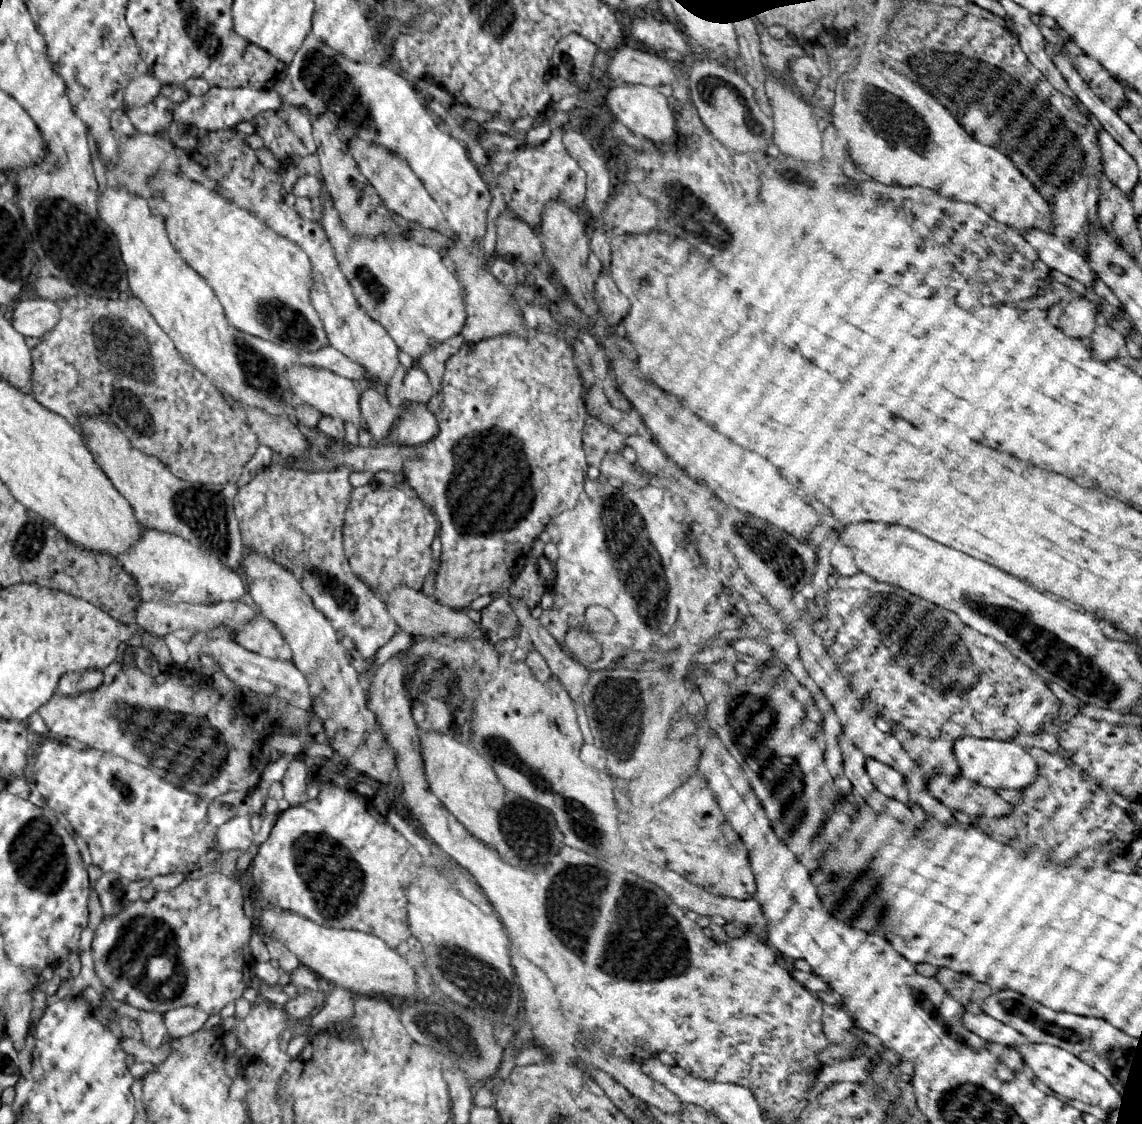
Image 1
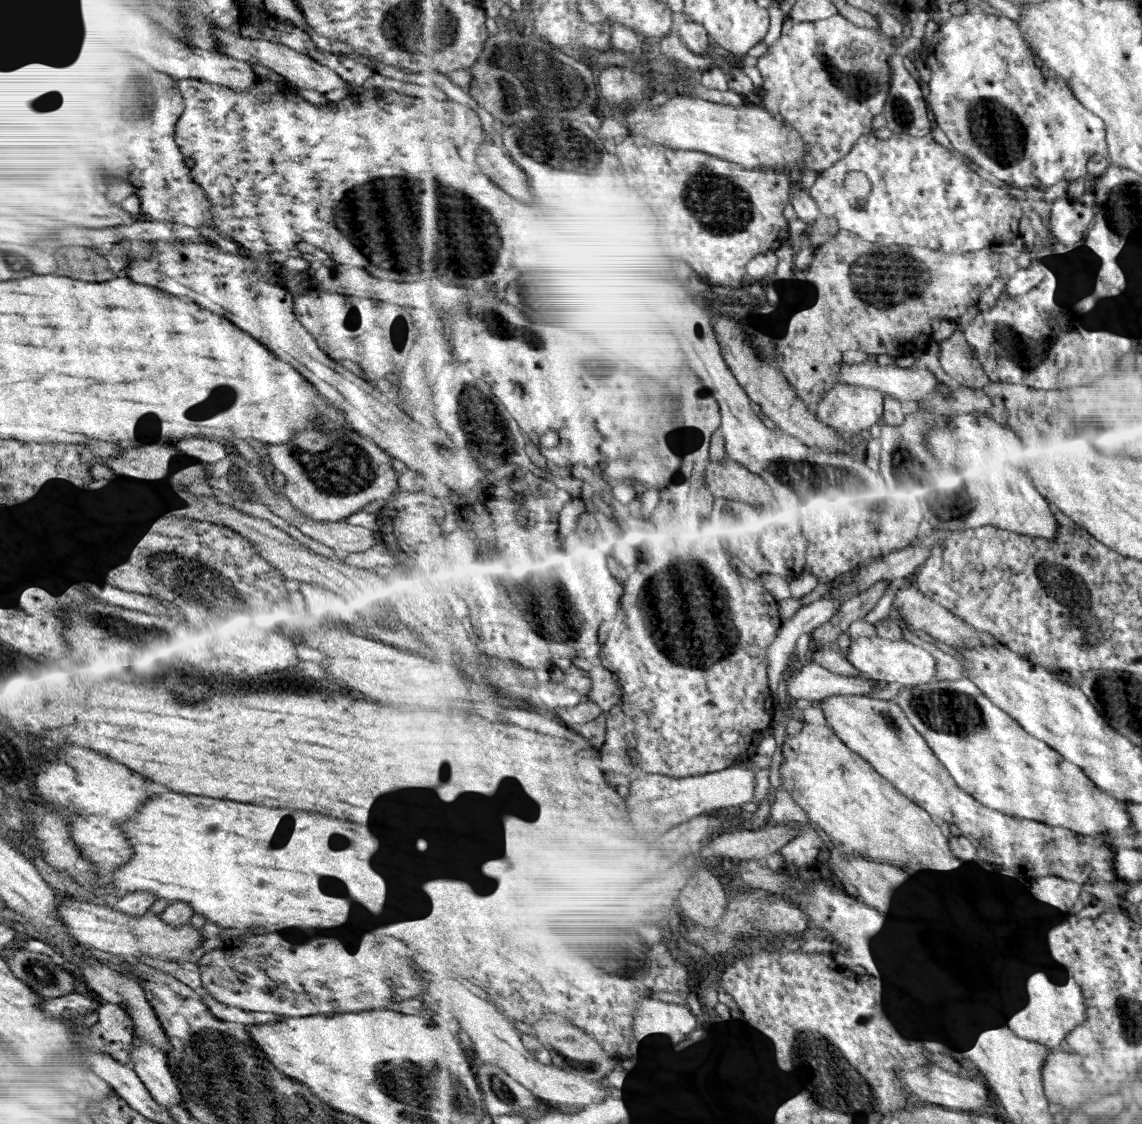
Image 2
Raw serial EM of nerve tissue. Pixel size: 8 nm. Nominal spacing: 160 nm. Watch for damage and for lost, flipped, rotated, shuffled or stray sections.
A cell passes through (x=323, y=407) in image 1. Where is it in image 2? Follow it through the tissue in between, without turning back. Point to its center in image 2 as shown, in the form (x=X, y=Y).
(x=887, y=661)

